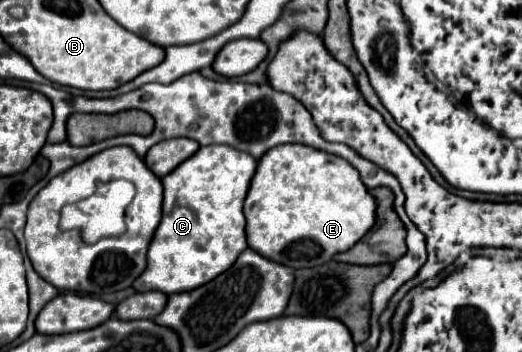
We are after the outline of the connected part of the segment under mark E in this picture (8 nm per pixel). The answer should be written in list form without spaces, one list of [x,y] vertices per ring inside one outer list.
[[[280,145],[260,157],[244,199],[248,247],[258,255],[292,269],[324,265],[336,253],[350,249],[366,235],[366,231],[374,225],[374,209],[376,205],[370,191],[362,185],[358,173],[354,173],[354,169],[342,161],[342,157],[318,153],[318,149],[310,149],[308,145]]]

